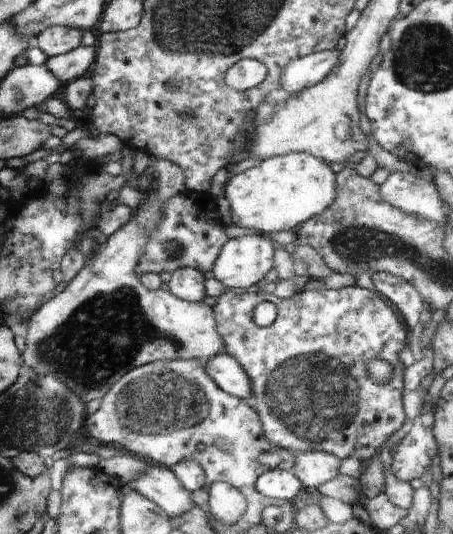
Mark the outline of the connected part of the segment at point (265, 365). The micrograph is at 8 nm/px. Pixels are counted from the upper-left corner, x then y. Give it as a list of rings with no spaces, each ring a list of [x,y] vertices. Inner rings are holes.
[[[349,286],[341,289],[324,289],[324,290],[305,290],[297,292],[292,298],[279,299],[273,293],[256,292],[250,293],[246,291],[234,291],[233,289],[227,290],[225,293],[219,296],[217,304],[212,307],[215,316],[217,333],[222,337],[224,343],[224,351],[231,357],[234,357],[239,365],[245,370],[245,373],[251,380],[251,389],[253,397],[255,398],[254,408],[258,413],[259,421],[261,422],[263,433],[265,437],[276,446],[286,449],[294,456],[305,452],[325,452],[331,455],[335,455],[340,460],[346,457],[355,457],[359,461],[369,461],[374,459],[379,450],[384,446],[389,437],[397,431],[405,420],[406,416],[402,397],[404,392],[403,385],[403,365],[399,360],[399,353],[404,346],[409,343],[409,334],[405,331],[405,327],[399,321],[399,315],[383,301],[383,297],[375,291],[369,291],[358,286]],[[262,301],[271,301],[275,303],[277,307],[276,319],[269,326],[260,327],[253,322],[253,310],[257,307],[258,303]],[[371,359],[385,359],[393,365],[393,377],[385,383],[378,384],[371,379],[367,364]]]

